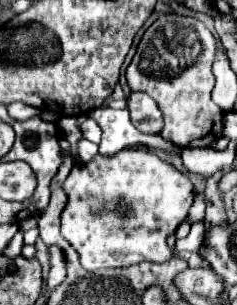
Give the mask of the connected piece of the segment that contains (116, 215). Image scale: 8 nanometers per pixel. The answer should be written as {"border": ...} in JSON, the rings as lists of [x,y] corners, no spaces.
{"border":[[[123,149],[113,157],[95,155],[89,163],[77,161],[63,183],[63,191],[67,193],[67,205],[61,211],[61,235],[79,253],[81,265],[87,271],[129,267],[141,261],[163,263],[171,259],[173,253],[167,247],[167,235],[187,217],[197,193],[185,173],[147,149]]]}

